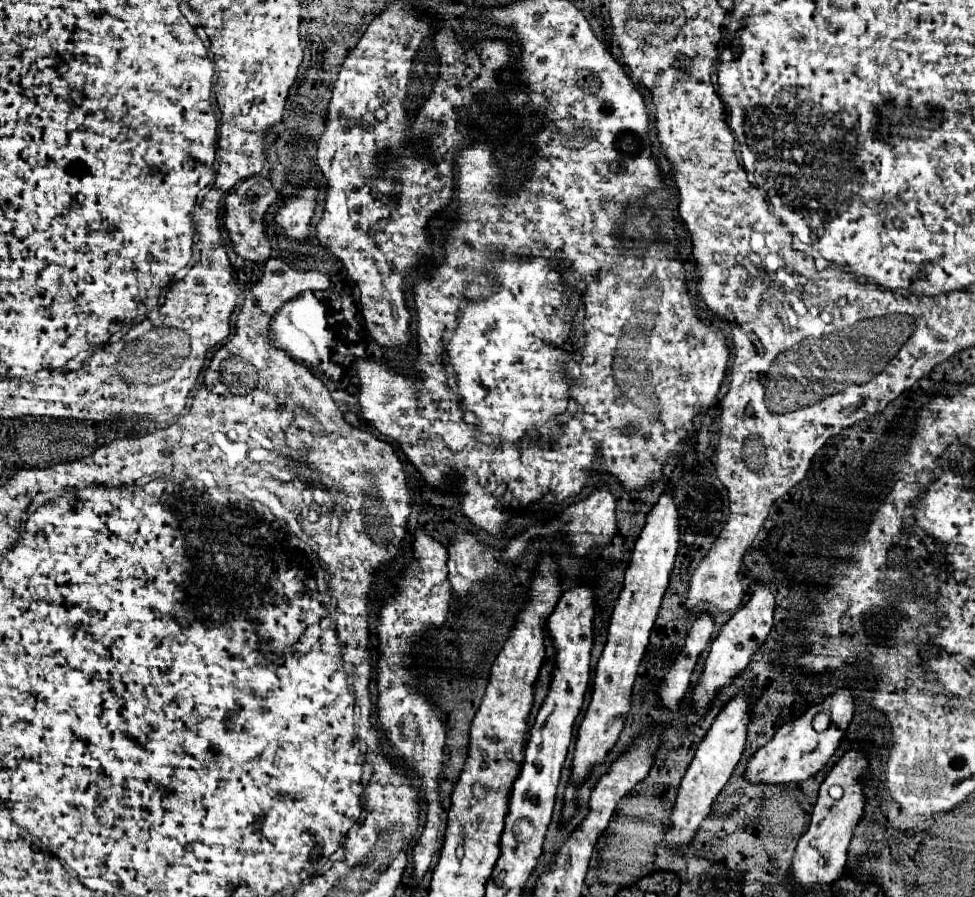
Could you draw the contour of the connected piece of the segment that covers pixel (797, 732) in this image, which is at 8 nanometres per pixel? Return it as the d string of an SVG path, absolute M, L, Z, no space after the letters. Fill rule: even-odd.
M839 689L835 695L827 697L821 705L815 705L811 709L807 709L807 713L803 713L799 719L793 719L785 725L781 725L773 739L763 745L747 763L743 777L749 783L765 783L765 785L777 785L777 783L797 783L797 781L805 781L809 777L813 777L817 771L821 771L825 767L825 763L831 759L831 755L835 753L835 749L839 747L839 741L849 725L849 721L853 719L853 697L849 689ZM817 713L827 713L831 717L831 725L827 731L817 733L811 725L813 717Z

